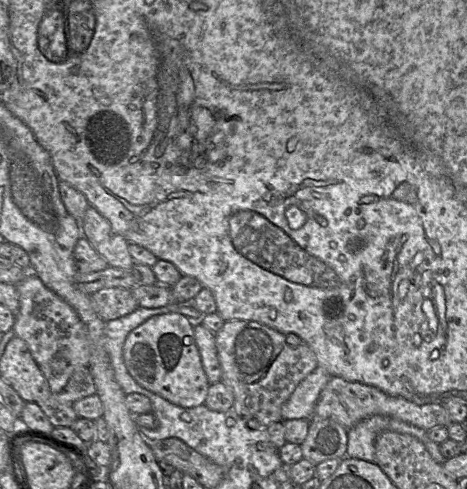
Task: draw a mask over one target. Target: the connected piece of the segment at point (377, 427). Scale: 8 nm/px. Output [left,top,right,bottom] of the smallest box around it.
[346,415,446,465]

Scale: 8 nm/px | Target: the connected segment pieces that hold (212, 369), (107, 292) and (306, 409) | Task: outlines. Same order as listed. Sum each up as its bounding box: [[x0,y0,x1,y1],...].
[[194,322,221,384],[91,287,139,322],[281,366,333,421]]

